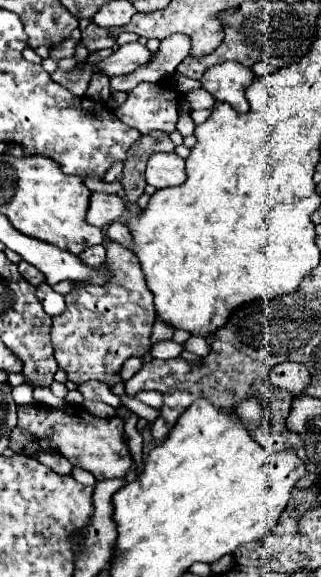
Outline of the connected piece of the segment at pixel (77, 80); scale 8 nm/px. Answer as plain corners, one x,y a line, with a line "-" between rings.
86,64
84,72
76,72
76,68
70,70
70,72
56,70
56,72
52,74
52,80
58,82
60,86
68,88
74,96
84,96
86,88
88,88
88,82
90,82
90,76
92,76
92,68

